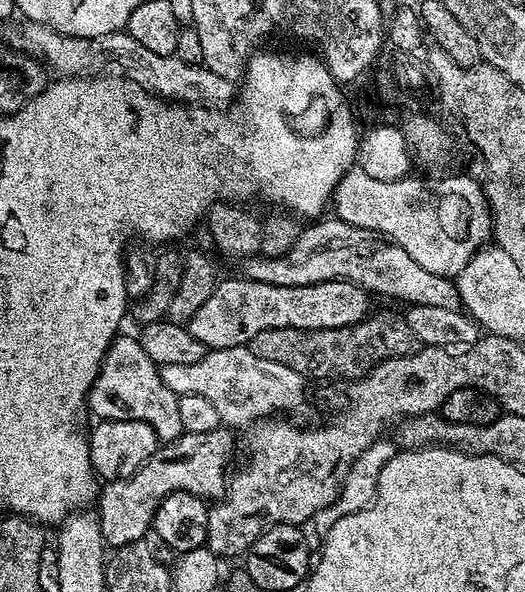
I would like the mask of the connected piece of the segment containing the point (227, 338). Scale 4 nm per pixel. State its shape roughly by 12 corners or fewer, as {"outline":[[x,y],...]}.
{"outline":[[221,278],[186,326],[206,349],[270,329],[336,329],[373,310],[345,279]]}

